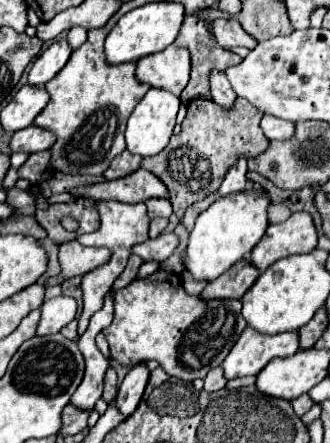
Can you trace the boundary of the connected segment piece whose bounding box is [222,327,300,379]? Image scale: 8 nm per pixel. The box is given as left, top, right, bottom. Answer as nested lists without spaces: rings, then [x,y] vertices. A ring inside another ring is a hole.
[[[246,327],[236,345],[230,349],[222,367],[228,379],[258,375],[270,359],[294,355],[298,349],[298,331],[264,335]]]

